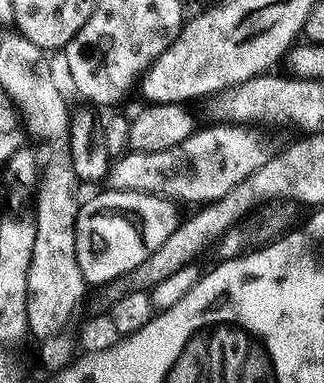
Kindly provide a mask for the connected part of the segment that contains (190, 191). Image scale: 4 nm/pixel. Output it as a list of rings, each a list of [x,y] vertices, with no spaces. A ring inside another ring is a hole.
[[[209,124],[204,130],[195,129],[188,140],[176,144],[172,148],[164,148],[164,152],[136,152],[130,150],[123,152],[111,161],[106,170],[104,186],[107,190],[119,190],[120,192],[144,192],[145,194],[156,194],[163,197],[169,197],[177,200],[180,198],[193,204],[205,204],[220,200],[224,192],[236,188],[240,180],[252,176],[256,168],[260,168],[268,157],[268,149],[257,138],[257,133],[245,127],[239,127],[232,124]]]

